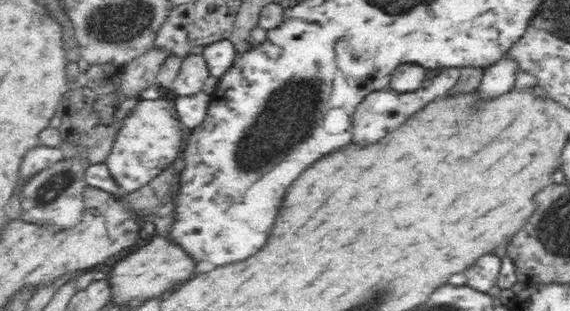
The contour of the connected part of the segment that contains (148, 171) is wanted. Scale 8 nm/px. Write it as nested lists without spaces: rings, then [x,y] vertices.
[[[173,99],[138,100],[134,103],[133,114],[123,121],[117,143],[105,164],[110,168],[115,182],[130,194],[162,173],[164,167],[182,154],[186,132]]]

